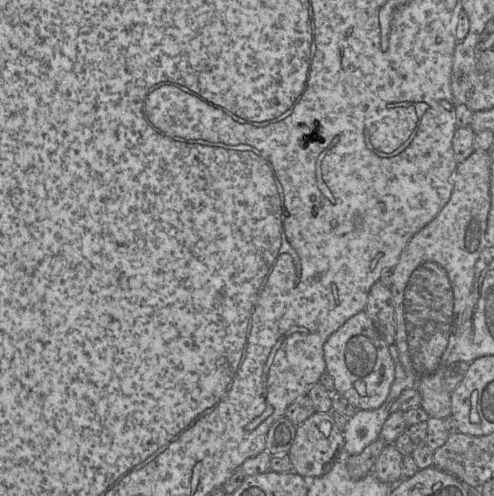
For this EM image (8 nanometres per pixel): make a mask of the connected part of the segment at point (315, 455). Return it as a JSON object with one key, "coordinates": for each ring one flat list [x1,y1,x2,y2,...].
{"coordinates":[[315,412,297,426,296,437,289,450,293,470,311,480,328,473,336,463,344,447,344,434,329,413]]}

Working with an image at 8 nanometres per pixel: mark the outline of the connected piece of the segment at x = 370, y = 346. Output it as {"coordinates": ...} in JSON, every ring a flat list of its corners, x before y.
{"coordinates":[[364,311,349,318,324,344,326,372,333,378,336,392,357,409,377,409,387,399,395,378,389,345]]}

